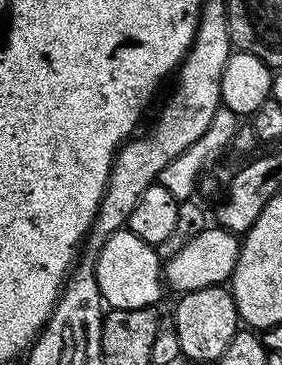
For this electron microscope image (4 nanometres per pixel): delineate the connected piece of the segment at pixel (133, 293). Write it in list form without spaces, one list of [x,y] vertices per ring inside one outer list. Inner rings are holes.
[[[121,230],[113,234],[102,246],[96,263],[96,277],[100,299],[109,309],[138,310],[159,305],[160,295],[166,292],[162,275],[162,256],[153,245],[142,242],[138,234]]]

